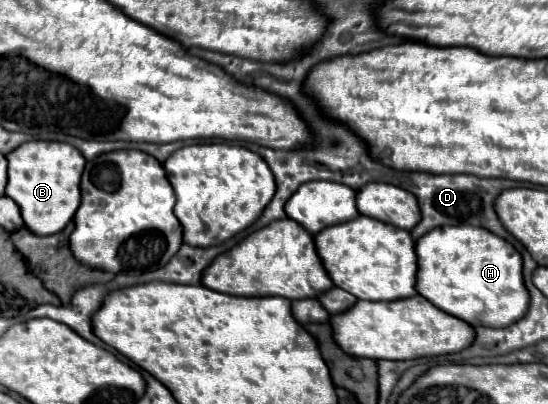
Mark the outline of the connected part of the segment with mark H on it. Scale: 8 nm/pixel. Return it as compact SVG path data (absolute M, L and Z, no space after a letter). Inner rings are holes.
M471 225L461 227L441 227L425 233L417 241L417 263L421 269L417 269L417 293L423 295L427 301L431 301L437 309L477 327L477 325L489 325L489 327L505 327L513 321L519 321L529 305L529 293L523 285L521 277L521 255L515 251L511 243L505 239Z

